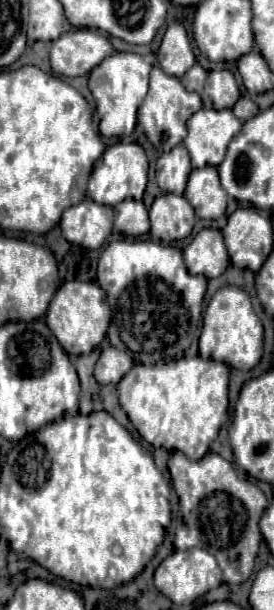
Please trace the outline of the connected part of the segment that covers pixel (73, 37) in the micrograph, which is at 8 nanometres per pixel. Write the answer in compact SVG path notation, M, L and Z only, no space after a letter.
M73 30L51 42L51 68L61 76L83 76L115 50L107 36L93 30Z

